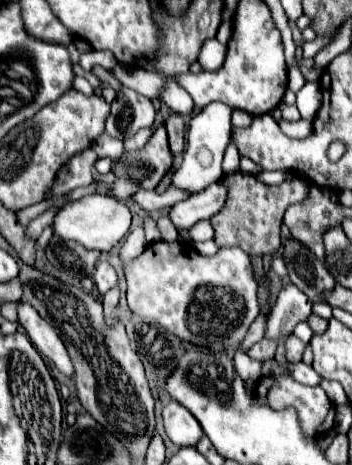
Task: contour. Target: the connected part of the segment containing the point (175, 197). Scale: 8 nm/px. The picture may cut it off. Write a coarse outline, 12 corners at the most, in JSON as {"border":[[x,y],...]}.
{"border":[[180,188],[164,194],[138,190],[130,200],[146,212],[170,208],[186,198]]}

